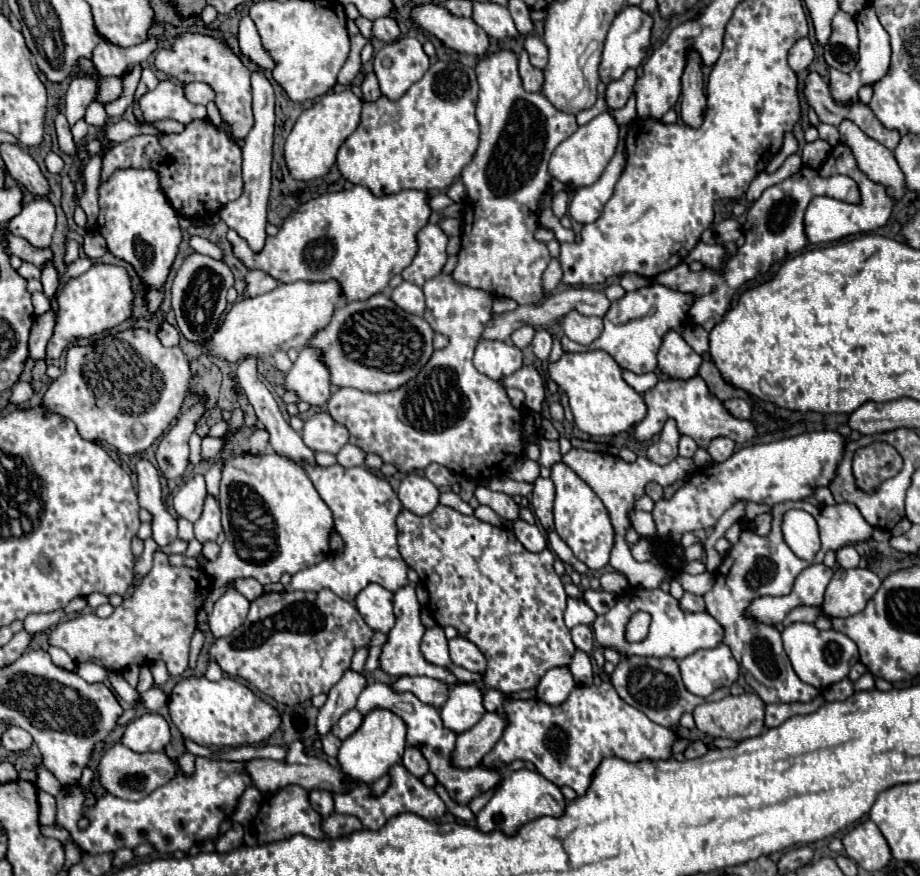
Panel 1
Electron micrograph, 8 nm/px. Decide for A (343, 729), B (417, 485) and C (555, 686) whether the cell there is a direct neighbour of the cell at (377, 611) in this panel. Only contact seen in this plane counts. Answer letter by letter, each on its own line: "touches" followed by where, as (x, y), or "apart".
A: apart
B: apart
C: apart

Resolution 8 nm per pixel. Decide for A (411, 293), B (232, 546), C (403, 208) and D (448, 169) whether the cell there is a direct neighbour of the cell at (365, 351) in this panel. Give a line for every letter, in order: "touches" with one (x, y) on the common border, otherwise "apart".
A: touches (402, 307)
B: apart
C: touches (365, 299)
D: apart

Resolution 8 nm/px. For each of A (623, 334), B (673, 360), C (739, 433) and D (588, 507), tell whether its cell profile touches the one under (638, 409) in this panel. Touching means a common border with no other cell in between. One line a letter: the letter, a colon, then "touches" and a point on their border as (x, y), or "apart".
A: touches (598, 349)
B: apart
C: touches (645, 414)
D: apart

